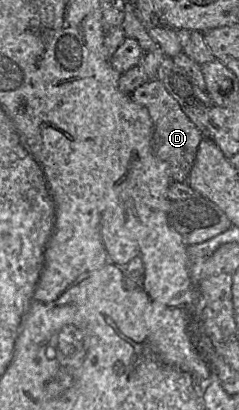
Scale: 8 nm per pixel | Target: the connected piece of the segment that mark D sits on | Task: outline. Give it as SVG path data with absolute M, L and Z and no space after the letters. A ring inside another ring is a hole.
M158 78L149 80L136 88L130 97L135 103L144 106L152 119L154 155L166 163L172 181L187 182L198 146L204 138L201 131L182 111L179 103L167 92Z

